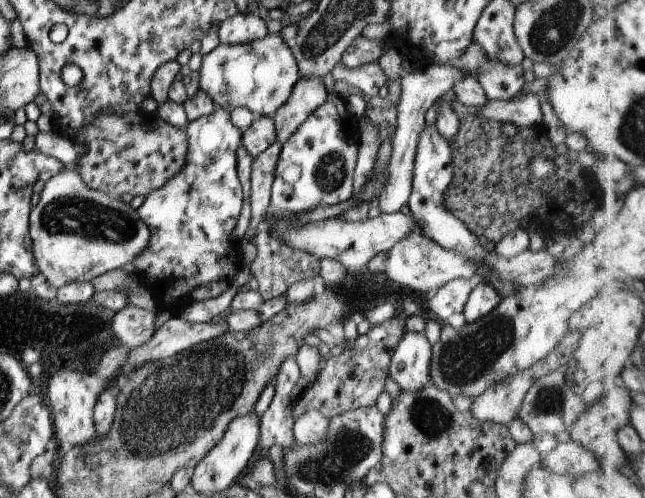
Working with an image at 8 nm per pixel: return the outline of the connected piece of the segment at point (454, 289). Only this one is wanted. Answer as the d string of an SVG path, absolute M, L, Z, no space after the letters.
M459 277L445 283L429 296L428 308L436 314L438 320L447 322L453 314L462 313L472 291L468 279Z

